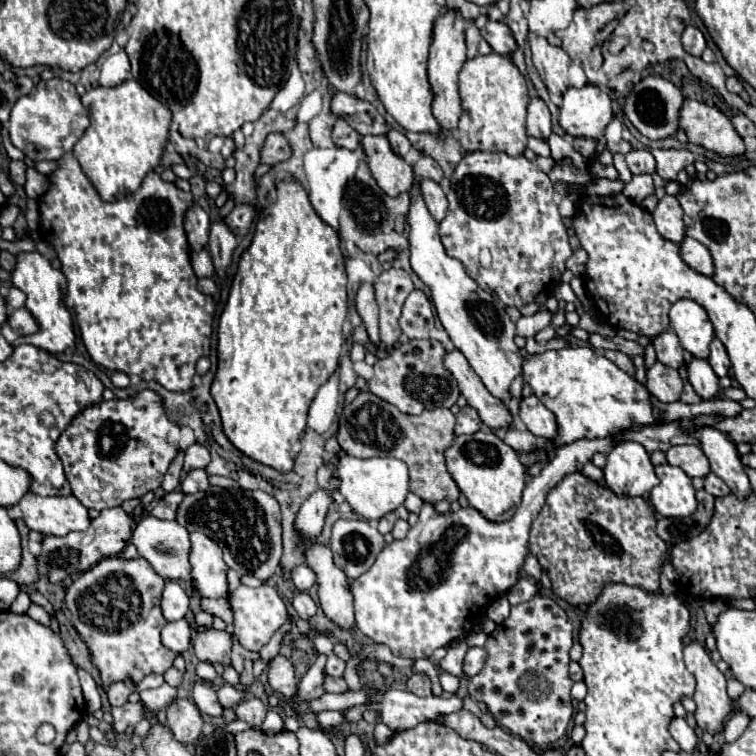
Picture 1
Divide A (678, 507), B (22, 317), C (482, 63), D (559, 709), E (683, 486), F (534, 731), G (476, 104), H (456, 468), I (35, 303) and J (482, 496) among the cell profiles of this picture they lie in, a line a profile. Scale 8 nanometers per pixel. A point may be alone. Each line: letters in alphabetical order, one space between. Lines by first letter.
A E
B
C G
D F
H J
I

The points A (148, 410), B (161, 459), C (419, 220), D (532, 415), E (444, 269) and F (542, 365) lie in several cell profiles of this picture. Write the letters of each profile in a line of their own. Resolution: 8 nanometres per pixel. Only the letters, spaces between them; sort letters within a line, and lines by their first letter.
A B
C E
D
F

